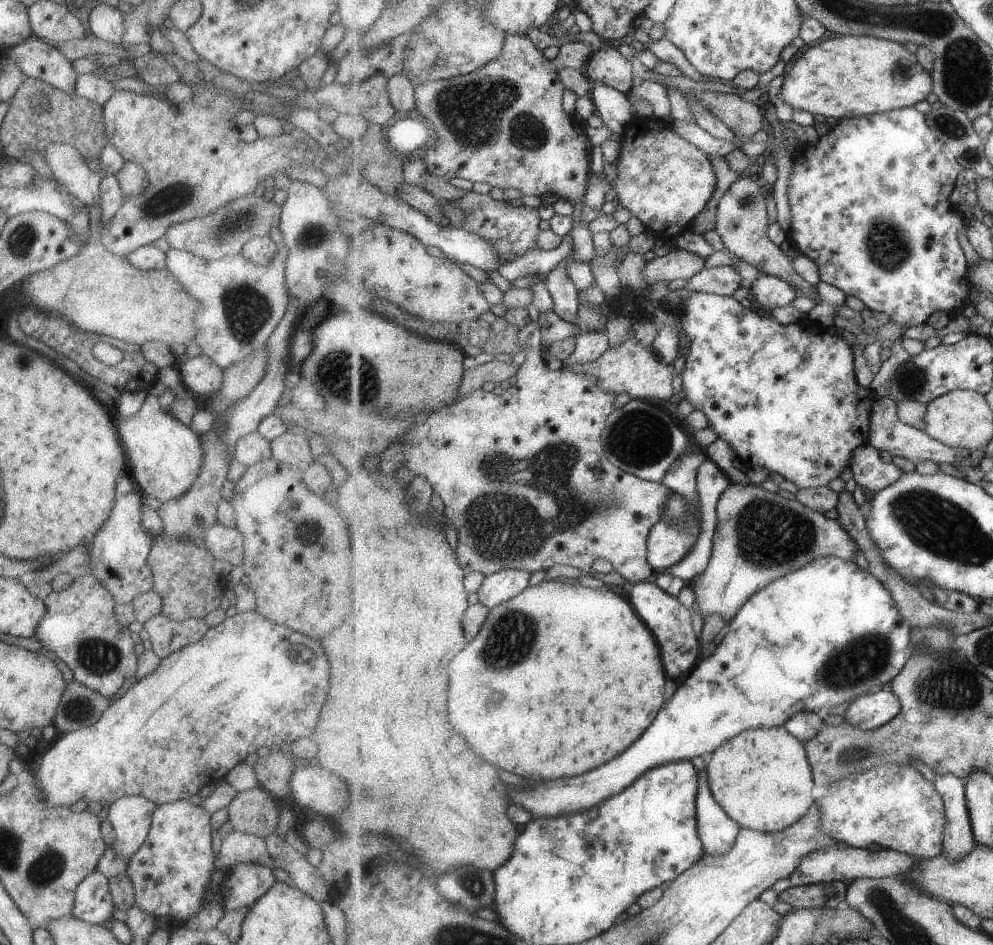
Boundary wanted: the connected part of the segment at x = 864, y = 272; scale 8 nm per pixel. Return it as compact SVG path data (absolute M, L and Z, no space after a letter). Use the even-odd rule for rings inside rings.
M905 107L875 115L845 118L845 120L839 120L830 132L821 136L817 144L808 147L801 145L793 157L795 170L789 180L789 200L791 200L793 222L791 222L791 231L788 235L803 255L809 256L819 265L823 281L841 288L847 296L856 296L869 309L883 312L889 316L889 320L905 328L925 324L929 316L939 310L948 313L950 317L956 316L970 304L969 295L973 282L970 277L969 260L967 260L966 250L959 244L959 234L957 234L963 228L967 230L969 222L961 216L956 206L949 202L951 192L956 189L957 176L963 172L964 168L945 142L939 140L935 132L931 132L925 114L913 107Z

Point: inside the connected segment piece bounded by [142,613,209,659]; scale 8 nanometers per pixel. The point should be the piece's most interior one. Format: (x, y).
(166, 636)

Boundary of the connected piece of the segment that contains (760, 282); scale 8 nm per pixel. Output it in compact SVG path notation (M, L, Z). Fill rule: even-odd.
M761 274L752 283L751 291L759 304L770 310L791 305L791 302L799 296L797 288L787 280L765 274Z

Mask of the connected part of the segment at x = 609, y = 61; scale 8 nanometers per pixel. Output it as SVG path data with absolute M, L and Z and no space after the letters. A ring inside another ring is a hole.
M606 46L594 52L585 66L585 73L597 85L609 85L631 95L633 64L615 46Z

